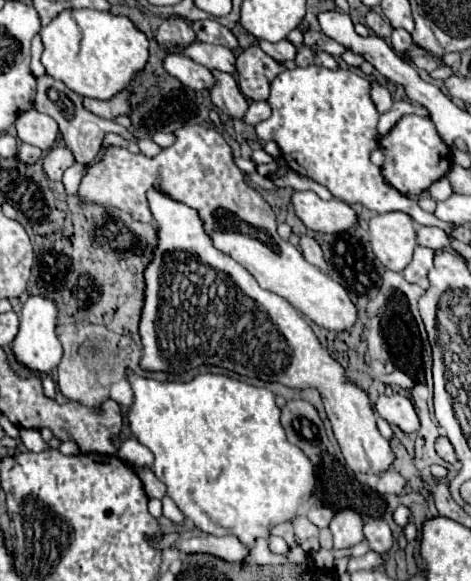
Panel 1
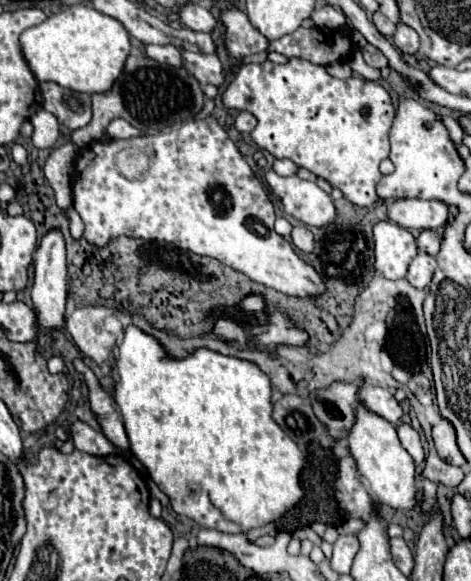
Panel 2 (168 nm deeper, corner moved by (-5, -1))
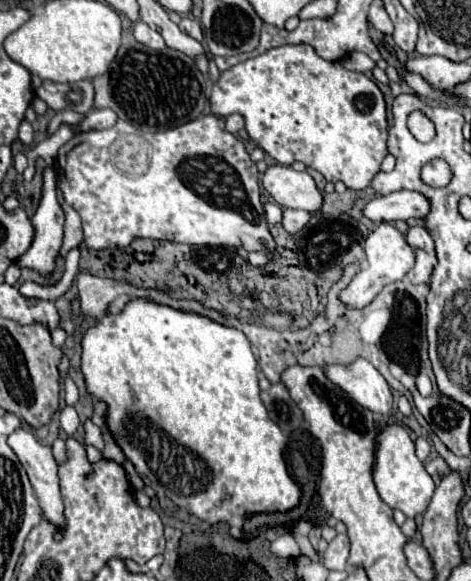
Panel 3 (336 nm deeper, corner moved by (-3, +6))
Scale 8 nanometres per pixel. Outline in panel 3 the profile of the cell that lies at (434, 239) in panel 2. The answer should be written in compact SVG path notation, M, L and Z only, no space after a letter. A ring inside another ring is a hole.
M412 227L408 233L406 233L406 241L410 247L414 249L424 249L426 253L434 253L434 241L430 237L430 233L426 231L426 227Z

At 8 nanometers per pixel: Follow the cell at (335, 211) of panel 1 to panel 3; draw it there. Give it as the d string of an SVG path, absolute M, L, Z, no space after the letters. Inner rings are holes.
M276 163L264 173L262 185L280 207L304 209L308 213L316 213L322 209L322 191L306 171L300 173Z

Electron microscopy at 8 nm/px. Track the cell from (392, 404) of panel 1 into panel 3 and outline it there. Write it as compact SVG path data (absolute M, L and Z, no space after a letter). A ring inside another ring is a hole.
M356 359L350 365L328 365L326 375L358 405L378 415L390 415L392 391L386 379L366 359Z

